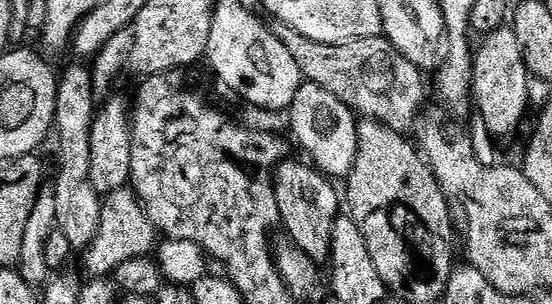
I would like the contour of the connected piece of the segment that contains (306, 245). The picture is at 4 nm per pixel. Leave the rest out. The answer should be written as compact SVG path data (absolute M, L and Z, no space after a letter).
M282 161L273 172L275 201L279 205L281 227L286 231L284 234L318 265L324 264L329 258L331 233L335 221L339 218L340 211L337 210L340 207L342 210L343 207L342 196L332 185L334 186L316 167L305 161Z

